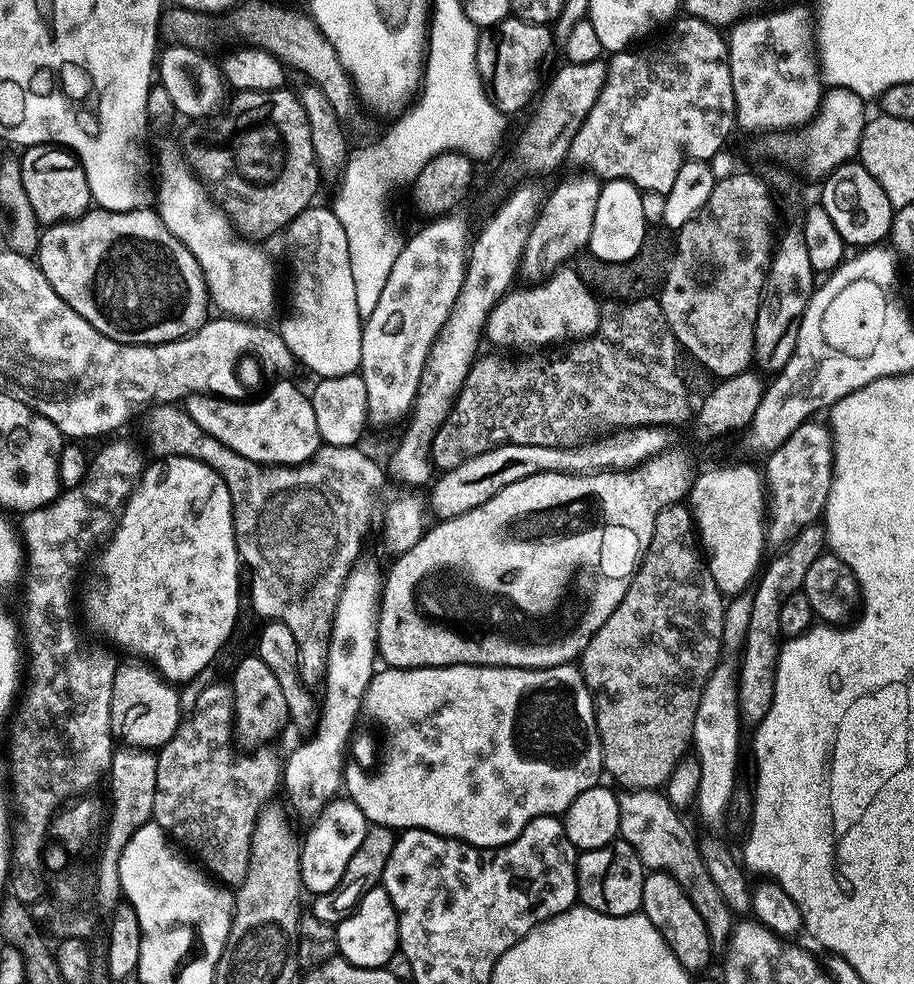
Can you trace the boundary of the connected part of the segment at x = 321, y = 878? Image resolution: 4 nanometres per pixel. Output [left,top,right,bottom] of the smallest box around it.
[300,798,369,897]

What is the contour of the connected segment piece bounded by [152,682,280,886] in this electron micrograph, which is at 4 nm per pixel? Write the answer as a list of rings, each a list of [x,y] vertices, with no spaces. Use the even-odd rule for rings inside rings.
[[[217,682],[206,686],[206,690],[202,690],[202,694],[198,697],[198,702],[191,708],[189,716],[192,717],[190,717],[189,720],[187,717],[186,722],[181,723],[180,727],[177,728],[176,732],[170,738],[170,742],[166,742],[164,747],[159,749],[157,755],[157,789],[154,791],[152,820],[161,830],[168,833],[173,841],[179,842],[181,845],[184,843],[185,846],[183,845],[183,847],[187,849],[189,853],[192,851],[193,854],[191,853],[191,855],[195,857],[219,883],[225,886],[239,886],[246,878],[246,870],[250,866],[250,846],[252,845],[252,835],[254,834],[256,820],[260,817],[260,809],[275,797],[272,795],[275,794],[276,787],[280,784],[280,764],[276,760],[271,760],[266,754],[267,751],[264,750],[257,751],[254,755],[251,755],[254,756],[252,758],[239,760],[239,758],[236,757],[237,749],[235,747],[232,749],[231,746],[228,745],[230,742],[233,743],[234,740],[234,701],[232,699],[232,689],[227,683]]]

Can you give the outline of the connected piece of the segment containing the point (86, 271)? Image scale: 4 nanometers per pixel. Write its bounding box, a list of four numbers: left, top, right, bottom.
[34,206,210,344]

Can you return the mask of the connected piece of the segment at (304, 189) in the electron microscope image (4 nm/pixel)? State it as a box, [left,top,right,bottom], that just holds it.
[223,102,322,242]

